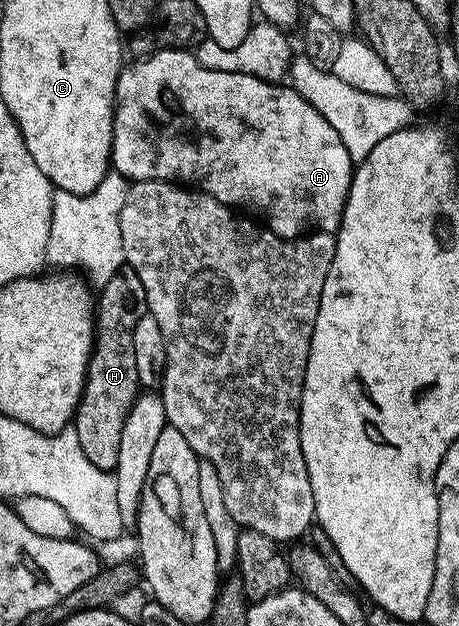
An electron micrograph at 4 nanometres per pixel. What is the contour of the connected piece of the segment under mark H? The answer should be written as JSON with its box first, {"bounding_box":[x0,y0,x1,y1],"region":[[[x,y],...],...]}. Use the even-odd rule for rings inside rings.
{"bounding_box":[73,268,148,472],"region":[[[119,268],[109,282],[97,292],[95,317],[95,344],[91,348],[91,360],[87,363],[87,380],[83,383],[83,397],[75,411],[73,427],[85,450],[85,458],[102,472],[111,472],[117,466],[116,452],[95,452],[95,448],[115,448],[111,444],[111,428],[119,428],[119,420],[127,417],[123,408],[131,408],[141,385],[137,378],[137,358],[133,354],[133,330],[141,318],[148,315],[147,291],[141,286],[141,278],[132,268]],[[99,408],[107,408],[107,416],[95,416]]]}

